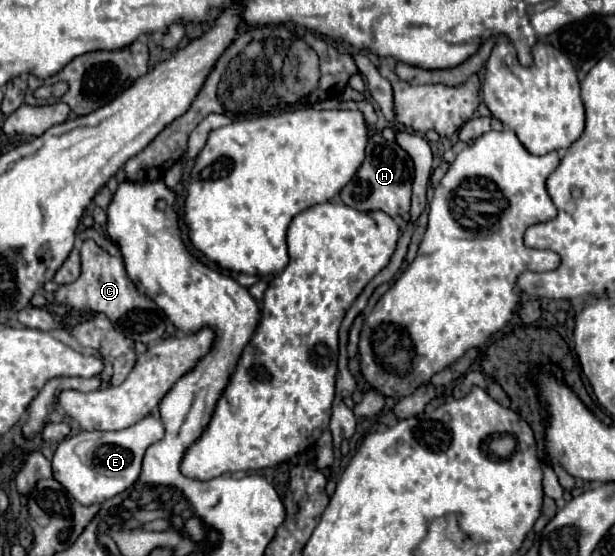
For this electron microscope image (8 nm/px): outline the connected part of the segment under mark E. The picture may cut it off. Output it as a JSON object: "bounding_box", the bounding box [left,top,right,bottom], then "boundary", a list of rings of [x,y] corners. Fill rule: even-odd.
{"bounding_box":[51,415,165,505],"boundary":[[[147,415],[145,419],[141,419],[139,423],[121,429],[121,431],[81,431],[75,437],[67,437],[63,439],[57,449],[55,455],[51,459],[51,467],[53,467],[53,477],[69,491],[69,495],[79,501],[81,505],[93,505],[93,503],[103,503],[109,497],[125,491],[127,487],[131,487],[137,477],[141,475],[141,461],[143,461],[143,453],[145,449],[159,441],[165,435],[163,423],[161,419],[155,419],[153,415]],[[79,443],[87,443],[87,447],[91,449],[91,443],[97,451],[89,453],[89,455],[77,455],[77,445]]]}

